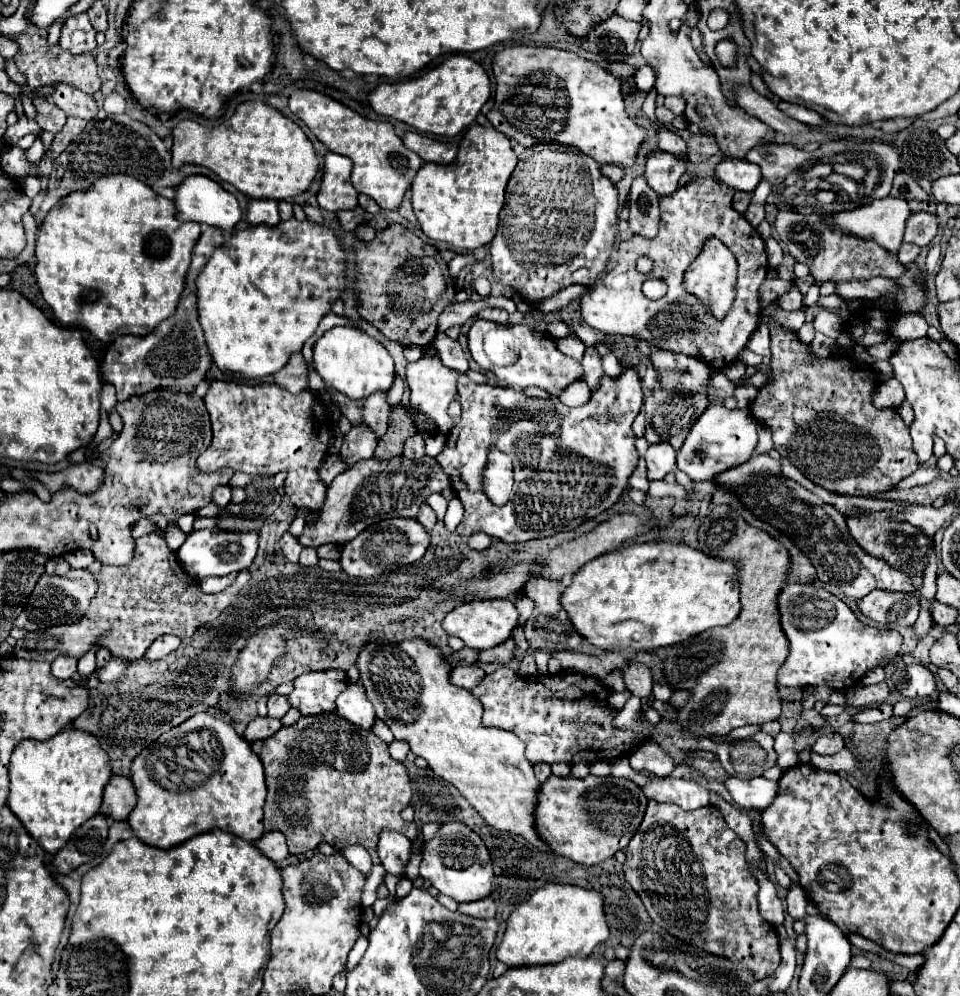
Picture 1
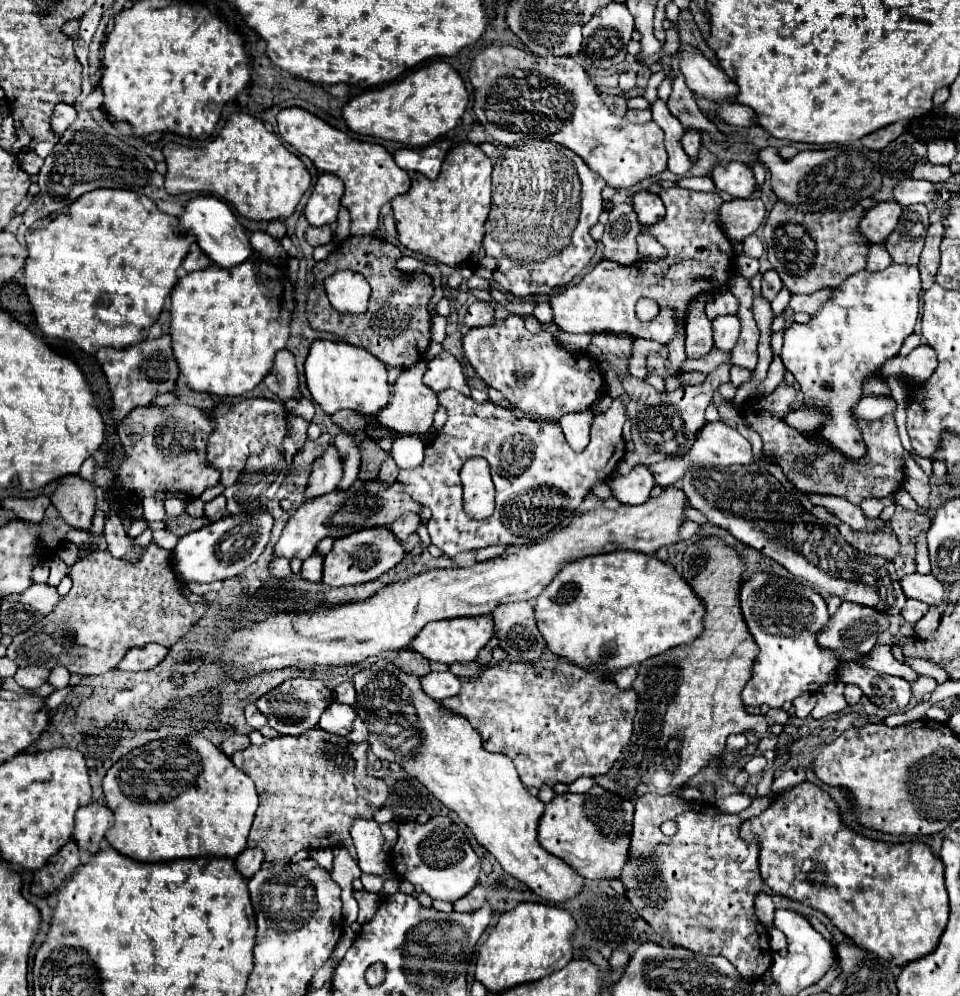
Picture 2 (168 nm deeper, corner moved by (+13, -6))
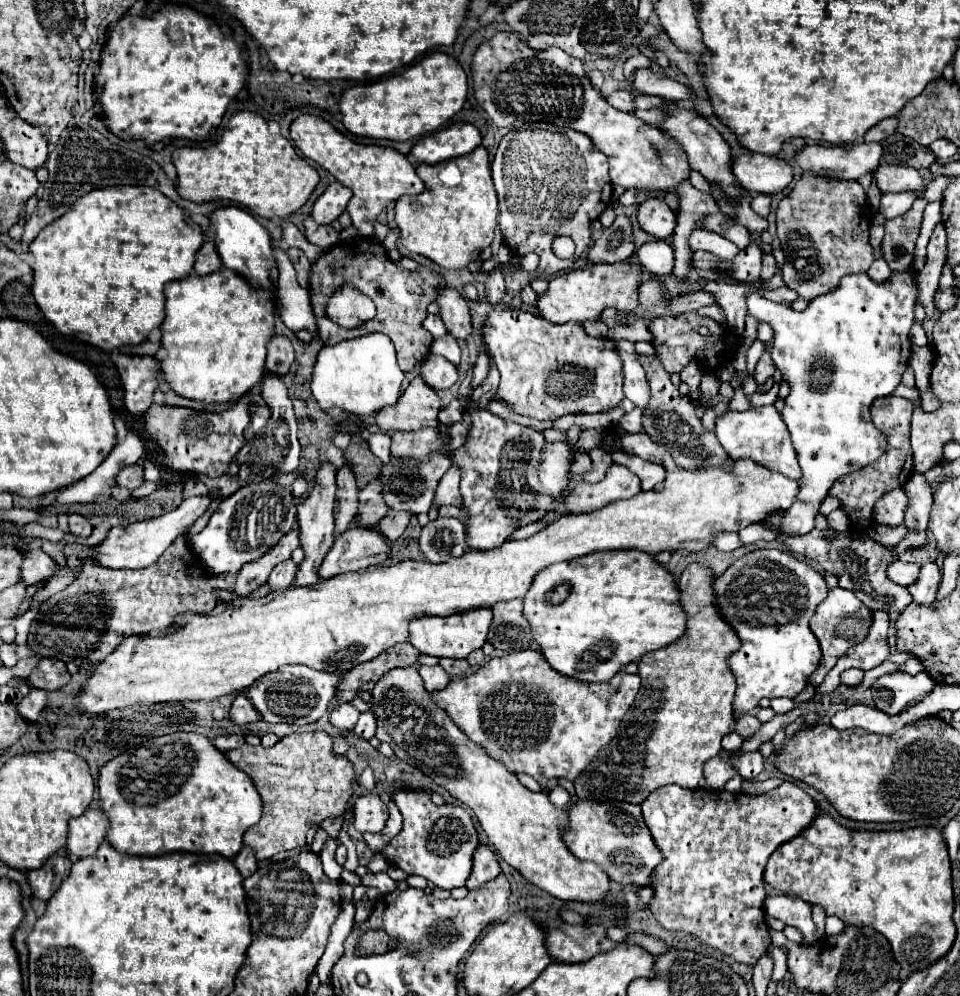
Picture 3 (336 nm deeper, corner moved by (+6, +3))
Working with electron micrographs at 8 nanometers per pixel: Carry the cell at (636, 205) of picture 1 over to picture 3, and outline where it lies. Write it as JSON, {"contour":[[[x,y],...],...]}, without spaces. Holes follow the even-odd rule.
{"contour":[[[619,214],[615,222],[603,230],[601,238],[593,242],[587,258],[597,264],[613,264],[621,260],[629,260],[635,252],[633,244],[633,226],[625,214]]]}

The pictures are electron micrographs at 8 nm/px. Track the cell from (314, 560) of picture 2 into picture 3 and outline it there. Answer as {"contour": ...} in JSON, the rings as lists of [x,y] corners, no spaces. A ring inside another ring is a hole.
{"contour":[[[323,462],[317,470],[317,476],[313,480],[309,496],[297,506],[297,524],[301,530],[301,548],[305,552],[305,560],[297,568],[297,576],[295,576],[297,586],[311,586],[311,584],[317,584],[321,580],[319,578],[319,566],[335,542],[335,522],[333,522],[333,508],[337,502],[335,494],[337,494],[337,468],[331,462]]]}

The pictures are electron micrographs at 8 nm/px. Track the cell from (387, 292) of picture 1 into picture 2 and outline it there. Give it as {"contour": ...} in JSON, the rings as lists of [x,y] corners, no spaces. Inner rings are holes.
{"contour":[[[348,237],[342,241],[324,261],[314,265],[316,285],[308,293],[308,321],[314,331],[326,331],[338,335],[342,341],[354,343],[358,347],[366,347],[372,355],[384,361],[390,367],[412,367],[420,361],[430,343],[430,299],[434,295],[434,287],[428,275],[418,273],[414,279],[400,279],[394,263],[400,259],[398,247],[378,239],[378,237]],[[340,269],[350,269],[362,273],[372,287],[368,311],[364,315],[350,315],[336,311],[326,297],[322,281]]]}

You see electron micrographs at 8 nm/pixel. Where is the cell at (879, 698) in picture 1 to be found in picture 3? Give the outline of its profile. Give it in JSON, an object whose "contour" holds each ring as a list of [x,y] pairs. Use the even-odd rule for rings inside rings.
{"contour":[[[849,668],[849,670],[845,670],[845,672],[841,674],[841,682],[843,682],[845,686],[857,686],[857,684],[863,682],[863,676],[865,676],[863,670]]]}

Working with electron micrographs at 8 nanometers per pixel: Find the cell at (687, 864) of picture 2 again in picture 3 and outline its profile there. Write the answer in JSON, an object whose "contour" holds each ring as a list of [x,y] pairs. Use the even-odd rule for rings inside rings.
{"contour":[[[783,782],[781,786],[769,790],[767,794],[761,794],[761,796],[747,796],[743,792],[727,792],[727,790],[707,790],[707,788],[697,788],[697,790],[685,790],[681,786],[665,786],[665,788],[659,788],[655,792],[651,792],[647,796],[647,800],[641,804],[643,808],[643,818],[645,818],[645,824],[647,828],[651,830],[651,836],[657,844],[657,848],[661,850],[663,854],[663,862],[653,870],[653,882],[651,882],[651,888],[653,888],[653,900],[649,904],[649,910],[651,914],[655,916],[655,920],[667,928],[667,930],[681,930],[681,932],[687,932],[687,934],[693,934],[697,936],[703,944],[709,944],[717,950],[721,950],[725,956],[737,960],[737,962],[743,962],[747,966],[755,966],[757,960],[767,954],[767,948],[771,944],[771,938],[769,938],[769,926],[765,924],[765,912],[763,912],[763,902],[767,898],[767,892],[765,892],[765,880],[763,880],[763,872],[765,872],[765,864],[769,860],[769,856],[775,852],[775,848],[791,838],[795,838],[801,830],[805,830],[805,826],[809,826],[809,822],[813,820],[815,816],[815,802],[809,794],[805,794],[799,786],[795,786],[793,782]]]}

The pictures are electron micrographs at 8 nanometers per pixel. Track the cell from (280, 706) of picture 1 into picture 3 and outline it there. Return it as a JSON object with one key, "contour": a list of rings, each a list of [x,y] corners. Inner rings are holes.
{"contour":[[[239,694],[231,706],[231,720],[235,724],[247,724],[247,722],[257,722],[261,720],[261,714],[255,710],[253,702],[245,698],[245,694]]]}

